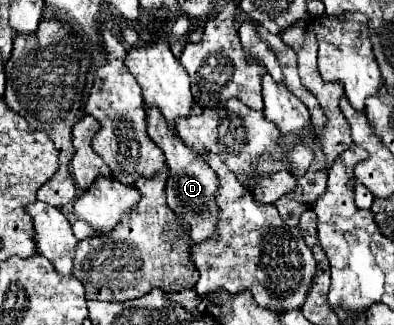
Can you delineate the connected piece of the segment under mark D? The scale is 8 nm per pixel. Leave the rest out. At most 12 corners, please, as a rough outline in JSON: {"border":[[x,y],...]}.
{"border":[[162,114],[148,136],[170,170],[166,202],[192,246],[218,236],[218,178]]}

